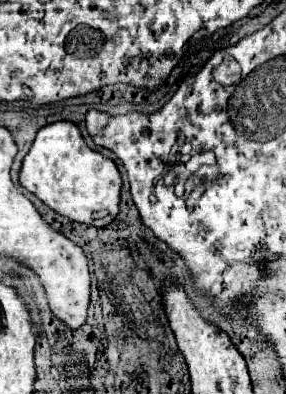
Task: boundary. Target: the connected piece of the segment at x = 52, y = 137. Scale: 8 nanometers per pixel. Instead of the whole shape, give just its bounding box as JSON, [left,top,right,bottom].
[19,121,121,227]

